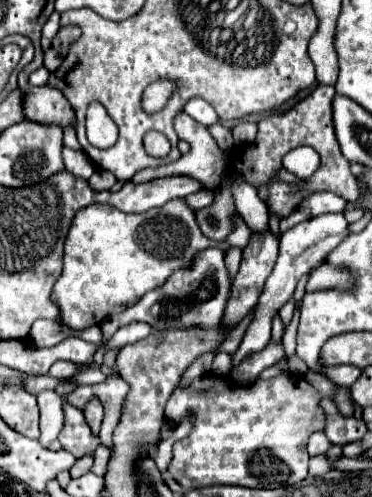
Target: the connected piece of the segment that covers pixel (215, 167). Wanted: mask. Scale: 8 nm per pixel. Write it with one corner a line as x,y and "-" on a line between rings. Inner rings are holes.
179,111
179,115
175,115
173,127
175,127
175,133
177,133
179,139
189,143
189,152
181,155
177,161
173,161
172,163
137,171
131,181
133,181
133,183
145,183
145,181
151,181
151,179
186,175
199,181
204,189
214,190
219,187
222,177
226,174
226,166
223,159
224,154
223,151
219,149
215,139
207,133
207,127
201,125
201,123
197,123
195,119
191,119
185,111

